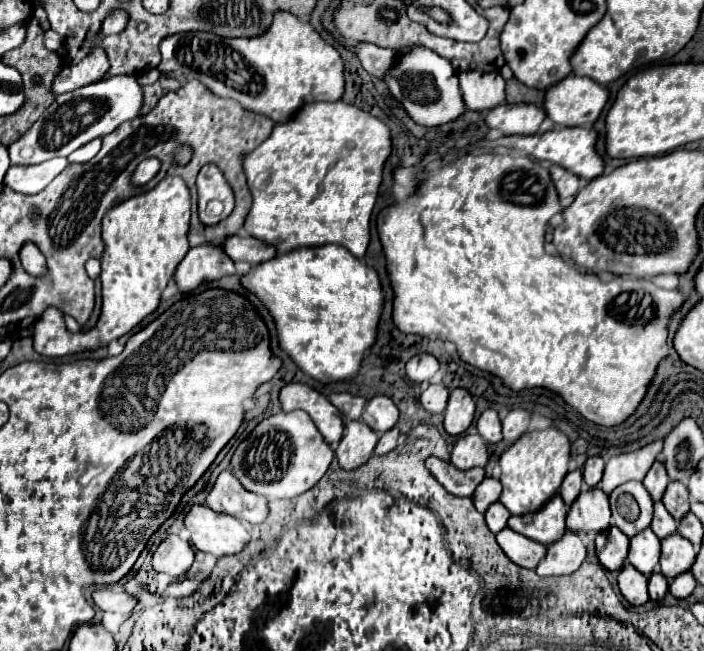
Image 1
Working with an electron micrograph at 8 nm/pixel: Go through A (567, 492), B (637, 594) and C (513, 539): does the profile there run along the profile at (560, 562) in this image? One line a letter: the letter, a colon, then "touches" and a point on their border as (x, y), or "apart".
A: apart
B: apart
C: touches (543, 557)

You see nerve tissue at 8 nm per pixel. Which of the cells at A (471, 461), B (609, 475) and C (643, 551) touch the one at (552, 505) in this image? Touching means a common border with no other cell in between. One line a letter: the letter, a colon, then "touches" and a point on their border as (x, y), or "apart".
A: apart
B: apart
C: apart

